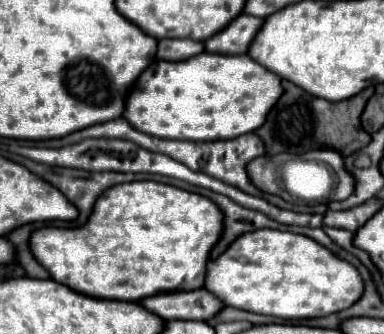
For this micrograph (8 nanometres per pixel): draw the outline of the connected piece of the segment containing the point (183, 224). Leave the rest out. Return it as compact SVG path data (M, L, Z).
M133 181L115 185L97 201L97 209L89 223L77 229L43 227L29 239L37 261L51 273L51 277L73 291L99 299L141 301L159 293L193 291L205 285L205 273L211 249L223 235L223 211L207 197L183 191L173 185L157 181Z

